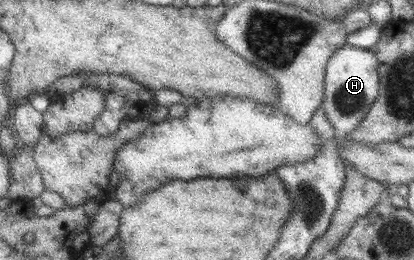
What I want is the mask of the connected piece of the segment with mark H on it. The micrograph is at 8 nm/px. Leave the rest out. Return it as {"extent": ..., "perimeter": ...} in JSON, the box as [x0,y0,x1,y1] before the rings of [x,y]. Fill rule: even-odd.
{"extent":[321,43,379,137],"perimeter":[[[347,43],[329,57],[325,65],[324,72],[324,96],[321,102],[323,115],[327,119],[327,123],[334,127],[338,137],[342,137],[344,133],[351,131],[361,119],[367,115],[369,107],[374,103],[378,94],[379,81],[377,74],[377,59],[373,53],[359,47],[353,47]]]}

